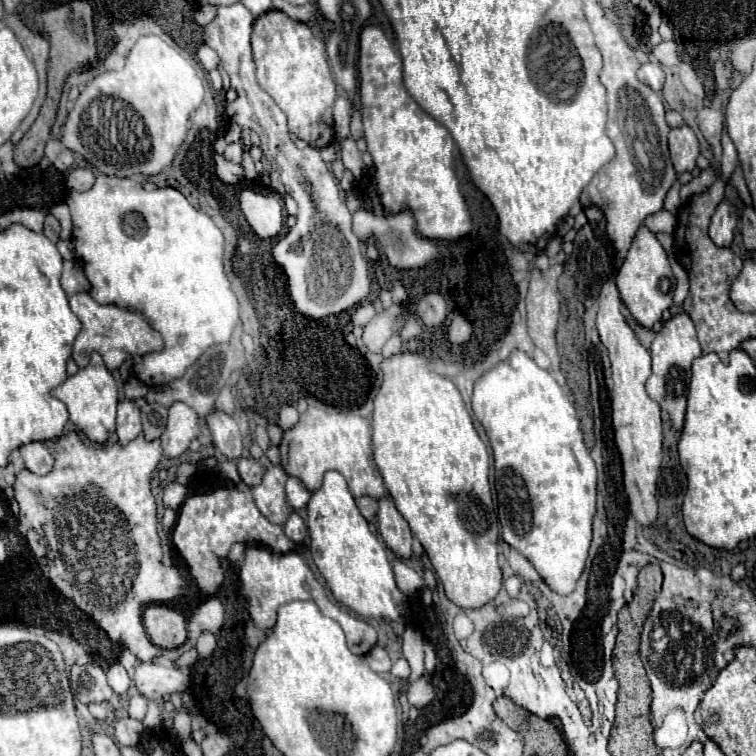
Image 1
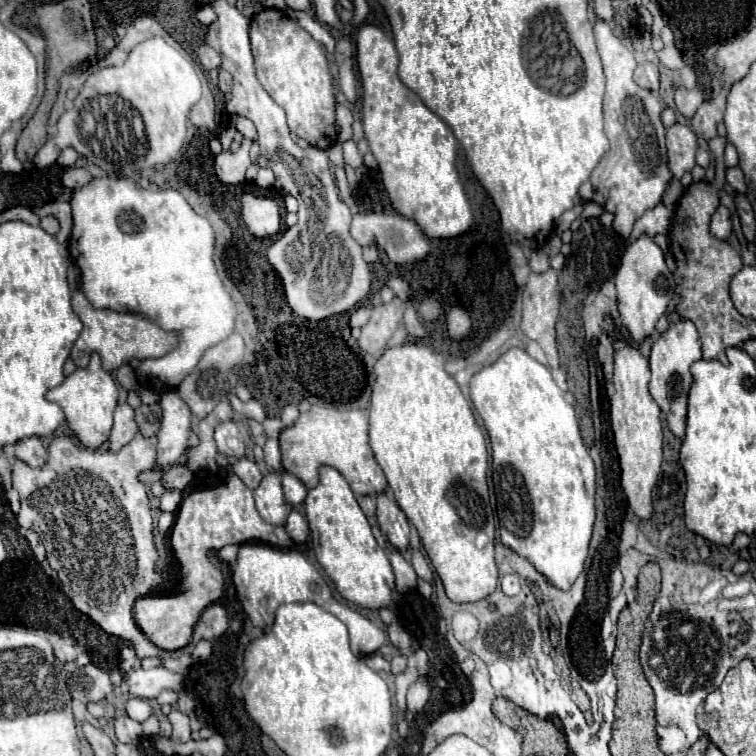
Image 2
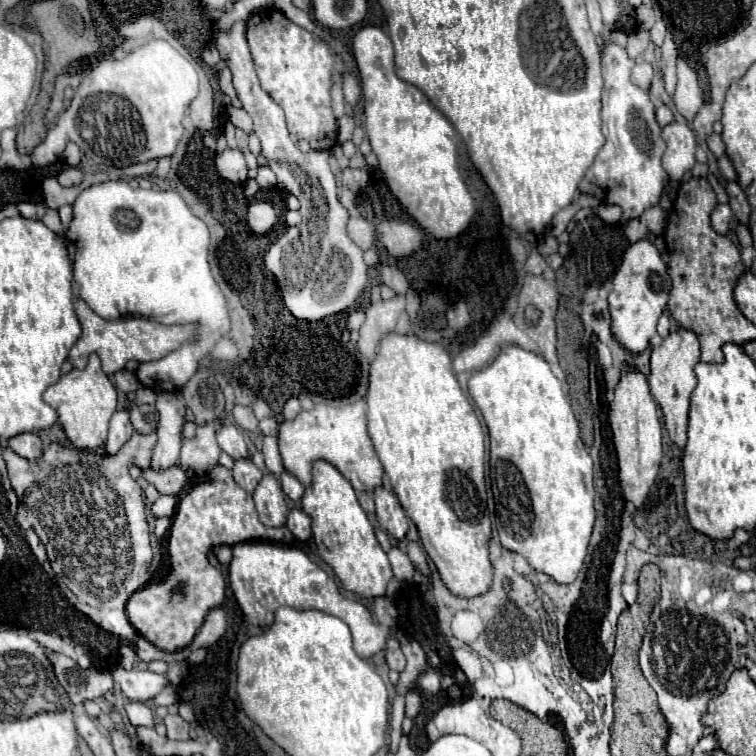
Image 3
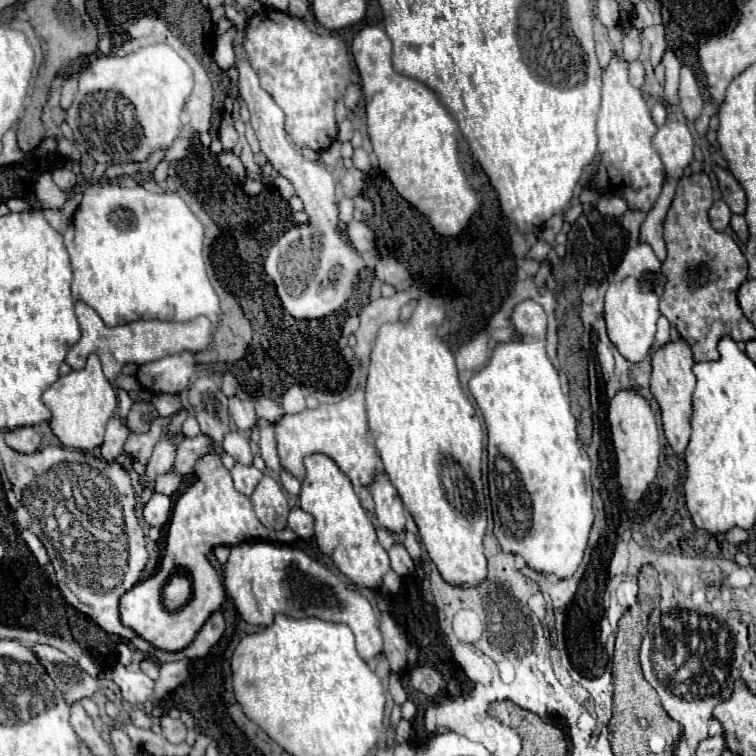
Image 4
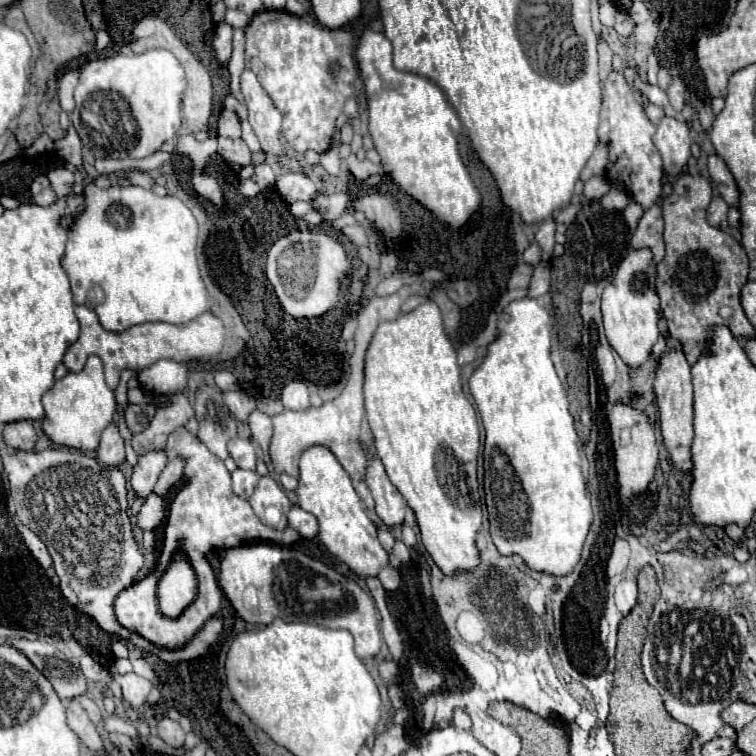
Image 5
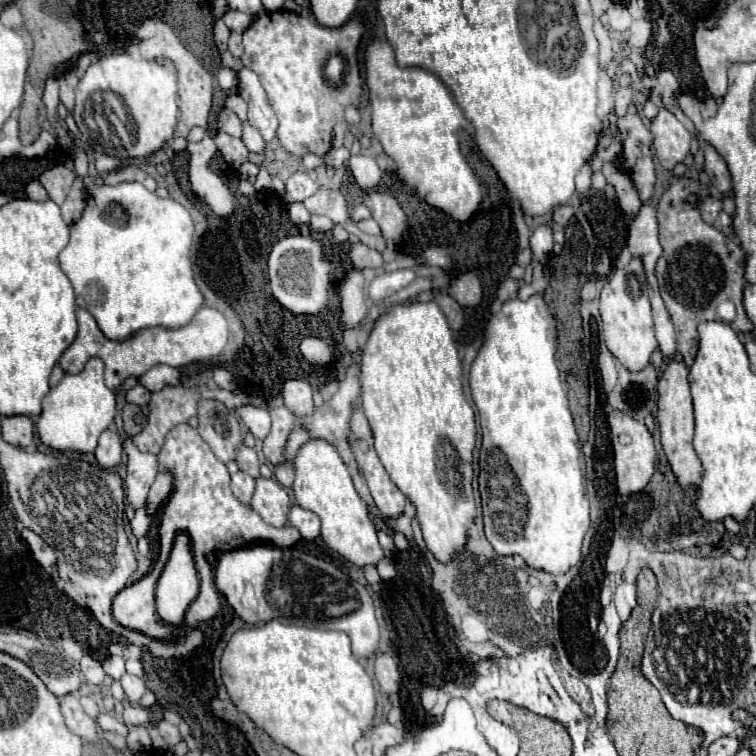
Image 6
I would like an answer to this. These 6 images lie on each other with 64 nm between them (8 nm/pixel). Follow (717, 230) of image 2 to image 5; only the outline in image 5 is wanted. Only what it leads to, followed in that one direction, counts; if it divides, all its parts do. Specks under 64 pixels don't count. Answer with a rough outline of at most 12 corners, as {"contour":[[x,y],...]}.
{"contour":[[720,196],[706,210],[708,224],[718,226],[726,218],[728,204]]}

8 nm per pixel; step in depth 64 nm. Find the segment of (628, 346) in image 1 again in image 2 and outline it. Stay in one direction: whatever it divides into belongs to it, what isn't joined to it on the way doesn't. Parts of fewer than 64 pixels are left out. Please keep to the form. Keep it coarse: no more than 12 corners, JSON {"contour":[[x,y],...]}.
{"contour":[[616,342],[610,424],[620,482],[652,516],[662,464],[660,408],[646,358]]}

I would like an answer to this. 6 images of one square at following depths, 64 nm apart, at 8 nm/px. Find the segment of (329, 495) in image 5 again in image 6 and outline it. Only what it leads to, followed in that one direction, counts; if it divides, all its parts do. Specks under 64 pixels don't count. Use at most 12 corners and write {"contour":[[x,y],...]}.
{"contour":[[328,440],[294,458],[296,504],[360,568],[384,552],[348,466]]}

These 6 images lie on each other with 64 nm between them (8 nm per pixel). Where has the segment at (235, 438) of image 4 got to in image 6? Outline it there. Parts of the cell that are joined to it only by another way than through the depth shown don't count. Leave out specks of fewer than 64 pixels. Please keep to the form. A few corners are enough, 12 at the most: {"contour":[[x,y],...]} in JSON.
{"contour":[[240,446],[236,462],[242,472],[260,478],[260,462],[254,448]]}

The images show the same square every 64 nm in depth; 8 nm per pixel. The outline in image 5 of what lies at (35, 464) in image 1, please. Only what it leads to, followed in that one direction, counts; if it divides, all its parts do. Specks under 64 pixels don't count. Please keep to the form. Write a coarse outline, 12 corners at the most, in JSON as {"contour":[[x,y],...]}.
{"contour":[[30,420],[4,424],[4,442],[34,450],[36,430]]}

